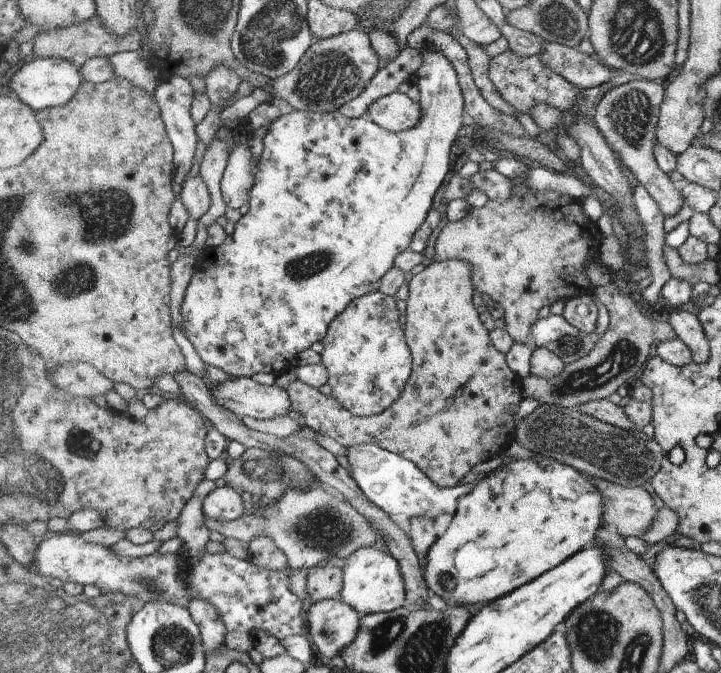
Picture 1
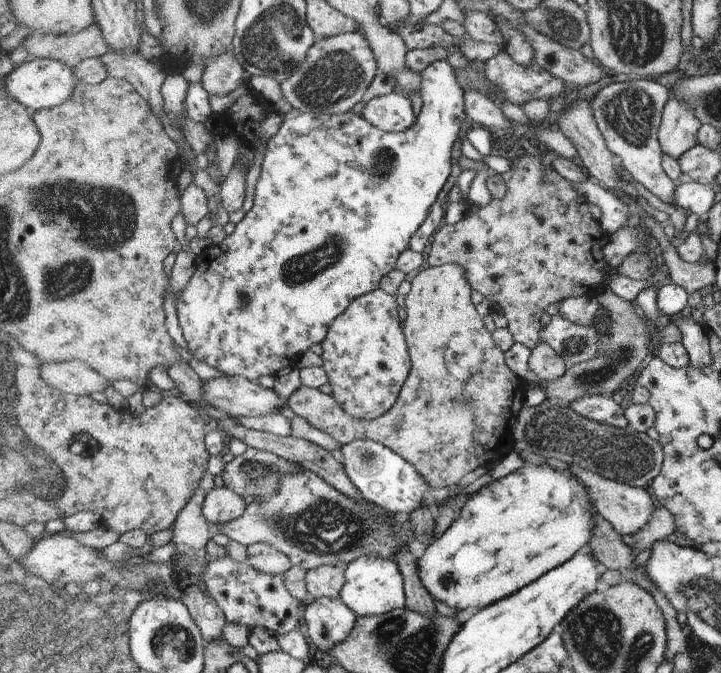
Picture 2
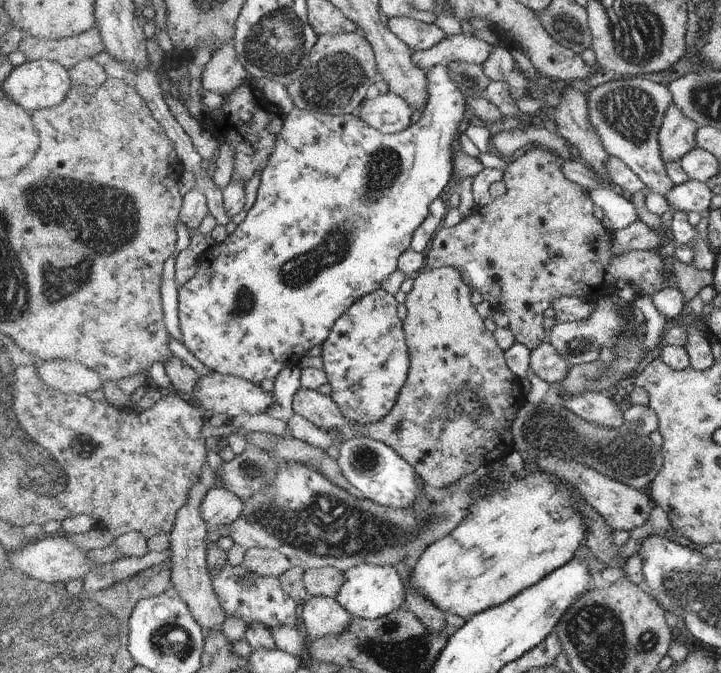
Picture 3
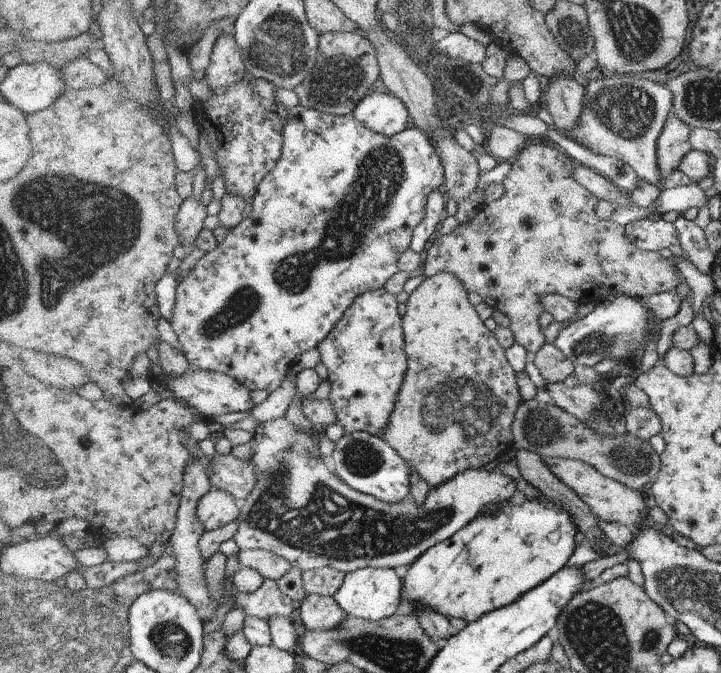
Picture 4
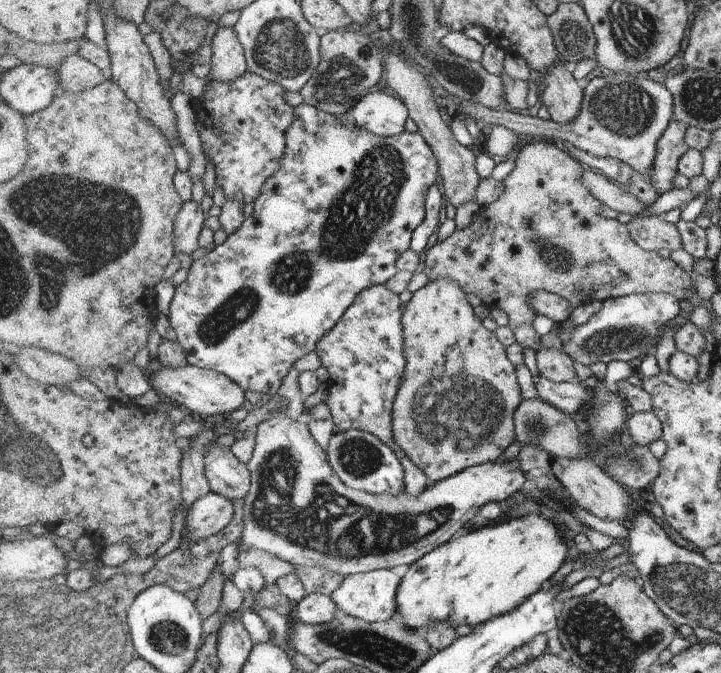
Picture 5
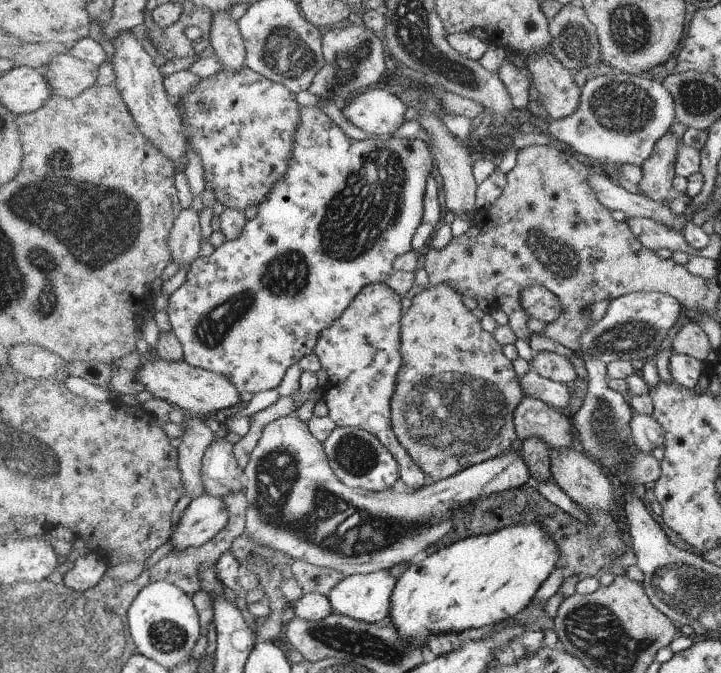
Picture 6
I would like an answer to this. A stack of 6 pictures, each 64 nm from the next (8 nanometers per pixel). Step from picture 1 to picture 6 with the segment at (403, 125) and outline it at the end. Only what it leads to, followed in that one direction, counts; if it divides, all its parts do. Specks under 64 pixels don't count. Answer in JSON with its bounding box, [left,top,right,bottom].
[341,88,406,136]

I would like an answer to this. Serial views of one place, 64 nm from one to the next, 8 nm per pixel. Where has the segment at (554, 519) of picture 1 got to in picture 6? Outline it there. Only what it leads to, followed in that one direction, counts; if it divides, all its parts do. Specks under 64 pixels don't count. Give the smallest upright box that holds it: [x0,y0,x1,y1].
[387,523,561,648]

